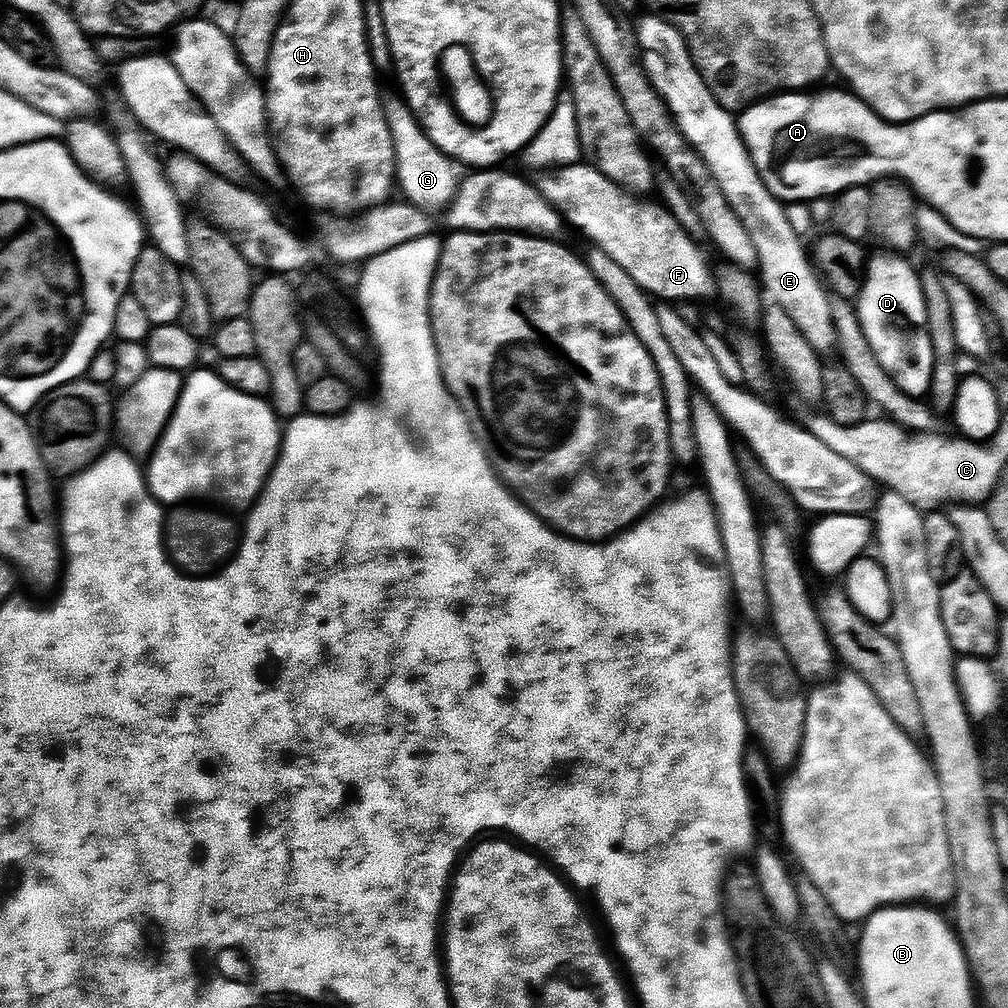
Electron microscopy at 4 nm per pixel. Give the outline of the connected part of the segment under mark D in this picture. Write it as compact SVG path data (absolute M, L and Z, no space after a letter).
M888 254L892 256L876 256L867 261L866 264L866 275L864 277L864 286L860 290L858 297L858 313L860 317L860 324L862 330L865 332L866 341L869 342L870 346L873 348L874 354L877 356L878 362L882 366L882 370L886 372L893 380L894 383L905 392L906 395L915 398L924 398L929 395L931 390L931 376L932 371L934 370L935 358L934 358L934 346L931 345L930 330L928 329L927 324L927 308L926 308L926 298L923 296L923 286L921 284L921 277L918 275L918 272L911 268L907 264L907 259L901 258L896 254Z

